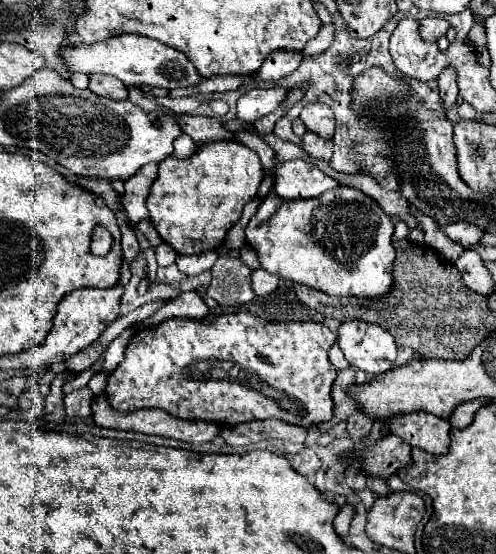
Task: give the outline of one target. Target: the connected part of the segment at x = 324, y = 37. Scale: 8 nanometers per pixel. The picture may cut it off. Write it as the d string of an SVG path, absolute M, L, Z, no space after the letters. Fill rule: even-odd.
M322 25L318 35L302 49L302 55L304 57L314 57L314 55L320 55L324 49L328 49L332 45L332 39L334 39L334 27L332 25Z

